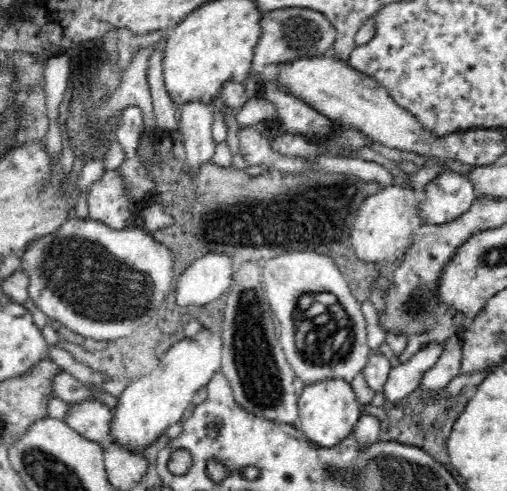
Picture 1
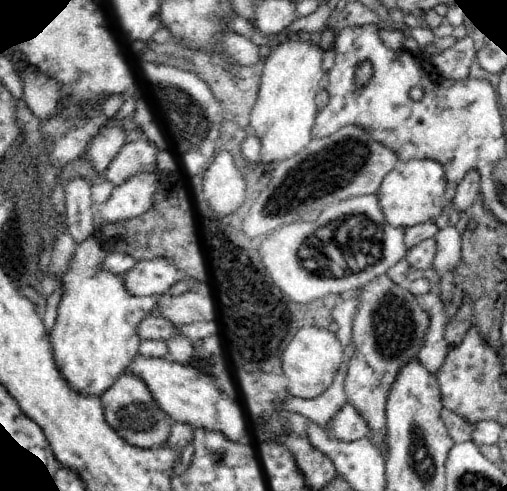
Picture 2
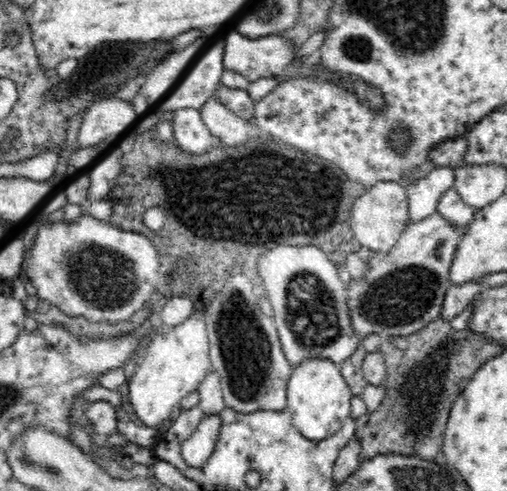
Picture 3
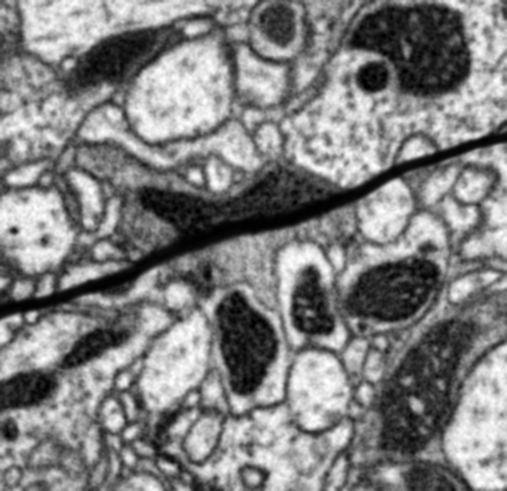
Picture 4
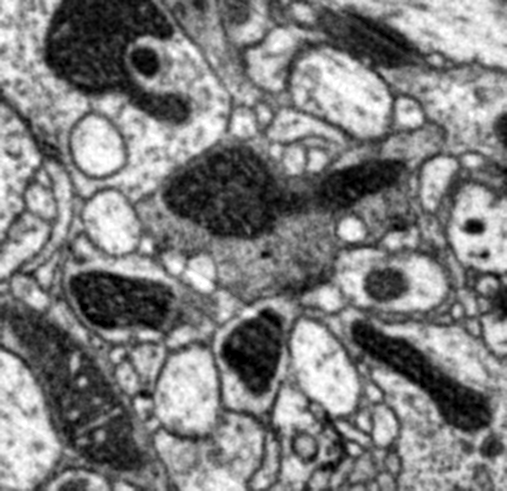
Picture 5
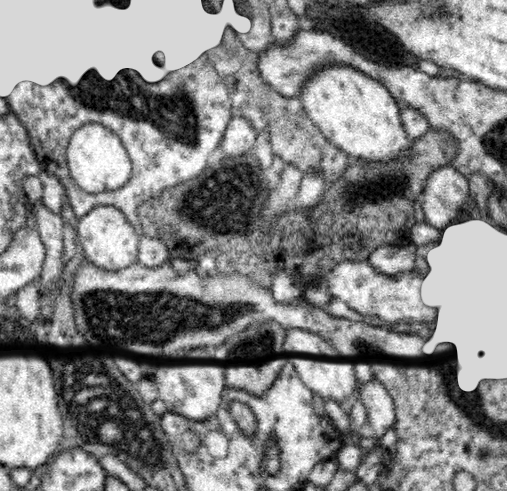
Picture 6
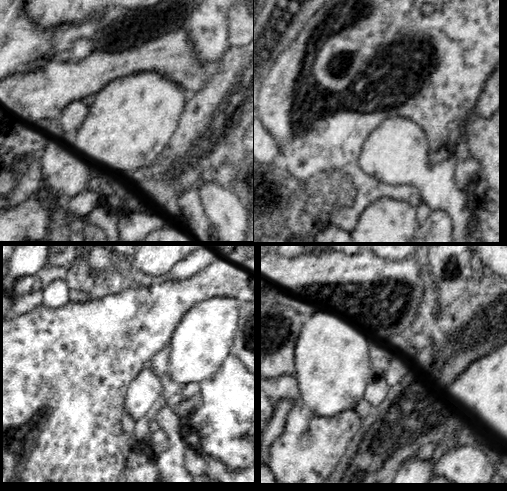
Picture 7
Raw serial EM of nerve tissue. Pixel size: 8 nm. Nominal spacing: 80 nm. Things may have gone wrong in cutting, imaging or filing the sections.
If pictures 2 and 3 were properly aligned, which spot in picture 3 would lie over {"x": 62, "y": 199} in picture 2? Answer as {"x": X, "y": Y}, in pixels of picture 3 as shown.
{"x": 95, "y": 138}

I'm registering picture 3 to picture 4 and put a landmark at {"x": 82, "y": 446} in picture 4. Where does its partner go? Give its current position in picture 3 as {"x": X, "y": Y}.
{"x": 78, "y": 450}

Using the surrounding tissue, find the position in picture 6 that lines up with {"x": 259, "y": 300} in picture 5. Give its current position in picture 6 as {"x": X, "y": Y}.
{"x": 259, "y": 312}

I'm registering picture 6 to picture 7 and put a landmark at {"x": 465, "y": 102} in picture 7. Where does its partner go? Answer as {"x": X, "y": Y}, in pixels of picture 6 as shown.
{"x": 28, "y": 109}

